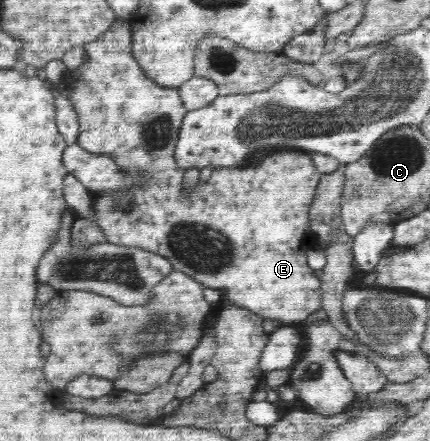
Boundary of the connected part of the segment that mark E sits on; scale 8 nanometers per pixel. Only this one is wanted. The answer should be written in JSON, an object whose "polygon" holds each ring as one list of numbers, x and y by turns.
{"polygon":[[115,21,100,38,96,38,96,40,83,45,86,60,82,62,76,70,67,71,63,79,66,87,72,87,70,101,78,115,78,124,80,125,80,134,78,134,77,144,92,154,106,154,112,157,112,159,116,161,116,168,122,169,124,173,130,173,132,175,136,173,136,175,140,175,140,177,144,179,144,182,142,182,140,186,124,188,124,190,106,192,106,194,95,196,95,200,92,202,92,207,94,207,95,212,95,222,102,228,108,243,120,246,138,247,154,254,159,254,172,263,174,270,183,272,183,274,194,278,197,282,200,282,200,285,204,286,204,288,219,291,224,290,224,292,226,292,226,298,228,298,233,305,248,309,262,319,277,320,279,325,289,327,298,326,298,328,304,332,304,346,306,346,306,352,304,352,302,361,298,362,298,364,294,364,292,376,290,376,290,385,298,390,297,401,307,410,315,412,316,414,325,414,328,416,330,414,344,413,352,405,352,402,355,402,358,398,358,394,353,389,352,383,345,377,343,370,336,360,335,355,336,352,339,351,343,336,329,321,327,312,323,307,322,284,320,283,320,279,314,275,314,270,312,270,307,263,307,253,311,249,318,248,319,238,314,236,311,232,309,213,314,194,316,194,316,188,323,174,316,168,308,152,298,151,297,149,277,149,276,151,271,151,270,154,264,155,264,158,260,162,251,162,251,160,249,160,240,166,232,166,230,168,222,168,220,166,220,168,216,168,212,171,209,179,203,185,198,185,199,183,197,183,194,188,192,188,192,192,185,192,185,190,183,190,183,176,185,175,185,170,176,164,174,149,183,118,187,113,186,107,184,107,184,102,182,102,180,98,177,87,163,87,147,77,147,74,140,68,140,65,133,57,131,40,132,31,130,23]]}

